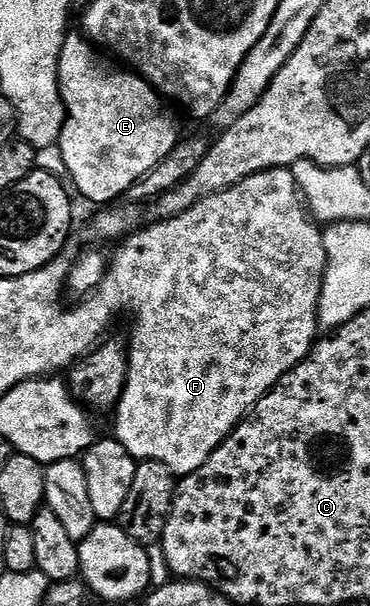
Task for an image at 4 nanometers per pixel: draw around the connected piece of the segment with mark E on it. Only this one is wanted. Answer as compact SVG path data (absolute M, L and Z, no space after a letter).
M72 31L64 38L58 63L62 109L68 112L64 117L64 126L58 129L62 159L65 160L67 176L72 177L77 191L96 205L104 205L115 197L123 198L128 188L142 179L150 167L162 163L162 159L174 151L178 140L177 134L172 134L172 117L164 113L165 102L160 94L139 73L123 68L112 69L107 59L83 32Z

